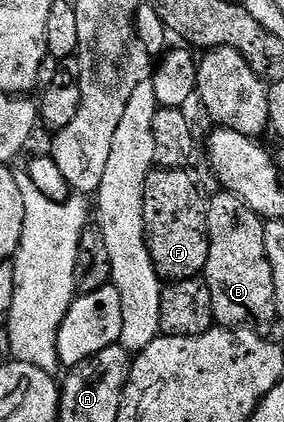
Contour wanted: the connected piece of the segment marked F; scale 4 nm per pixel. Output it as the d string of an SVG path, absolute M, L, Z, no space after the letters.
M156 167L145 183L147 246L157 275L167 283L199 277L209 259L207 205L191 175L185 169Z

